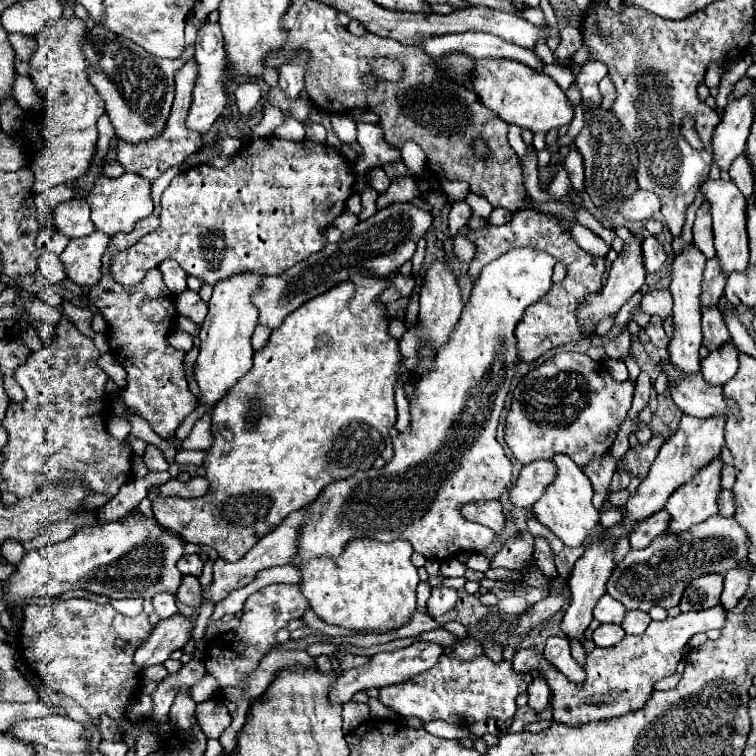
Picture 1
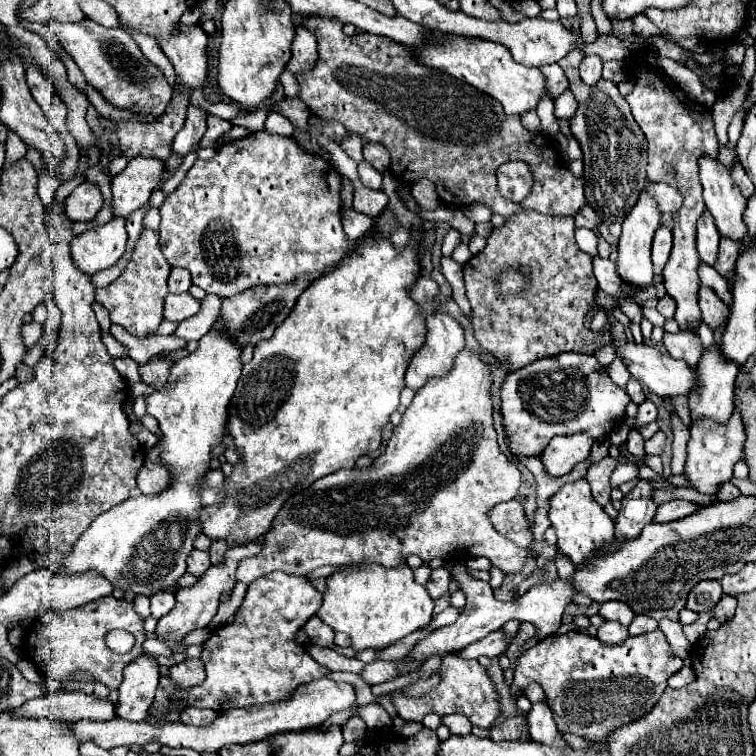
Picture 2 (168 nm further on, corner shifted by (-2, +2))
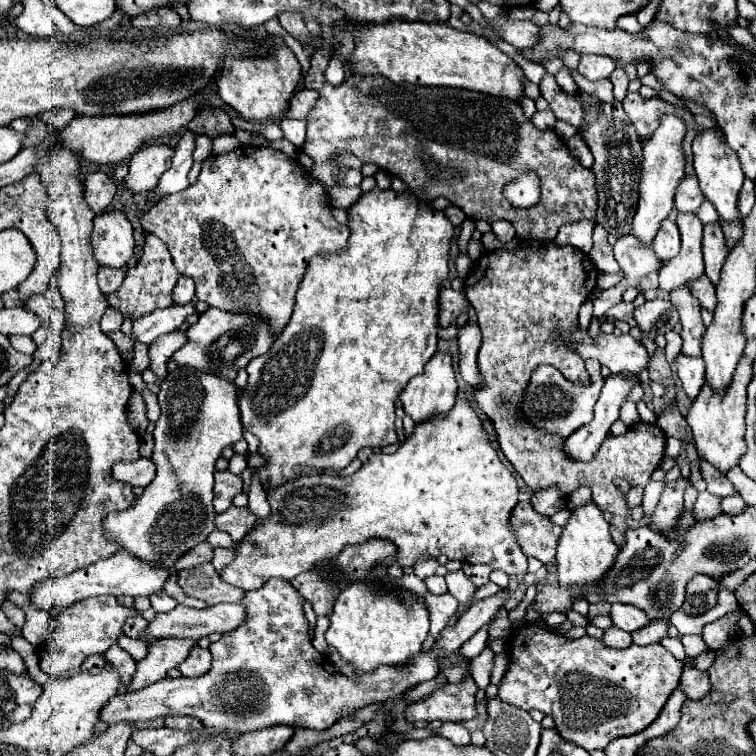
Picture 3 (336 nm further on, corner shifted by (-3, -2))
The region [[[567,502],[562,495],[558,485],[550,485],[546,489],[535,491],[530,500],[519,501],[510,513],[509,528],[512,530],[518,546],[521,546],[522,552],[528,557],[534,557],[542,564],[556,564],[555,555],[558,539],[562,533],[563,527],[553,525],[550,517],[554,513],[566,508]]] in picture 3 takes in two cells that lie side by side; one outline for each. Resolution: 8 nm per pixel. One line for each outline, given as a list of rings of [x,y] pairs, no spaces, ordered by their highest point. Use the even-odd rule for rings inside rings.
[[[550,485],[546,489],[535,491],[530,498],[532,506],[538,513],[551,517],[554,513],[566,508],[567,502],[558,485]]]
[[[531,500],[519,501],[514,507],[509,528],[527,558],[534,557],[544,566],[556,564],[556,548],[563,527],[553,525],[549,517],[535,511]]]

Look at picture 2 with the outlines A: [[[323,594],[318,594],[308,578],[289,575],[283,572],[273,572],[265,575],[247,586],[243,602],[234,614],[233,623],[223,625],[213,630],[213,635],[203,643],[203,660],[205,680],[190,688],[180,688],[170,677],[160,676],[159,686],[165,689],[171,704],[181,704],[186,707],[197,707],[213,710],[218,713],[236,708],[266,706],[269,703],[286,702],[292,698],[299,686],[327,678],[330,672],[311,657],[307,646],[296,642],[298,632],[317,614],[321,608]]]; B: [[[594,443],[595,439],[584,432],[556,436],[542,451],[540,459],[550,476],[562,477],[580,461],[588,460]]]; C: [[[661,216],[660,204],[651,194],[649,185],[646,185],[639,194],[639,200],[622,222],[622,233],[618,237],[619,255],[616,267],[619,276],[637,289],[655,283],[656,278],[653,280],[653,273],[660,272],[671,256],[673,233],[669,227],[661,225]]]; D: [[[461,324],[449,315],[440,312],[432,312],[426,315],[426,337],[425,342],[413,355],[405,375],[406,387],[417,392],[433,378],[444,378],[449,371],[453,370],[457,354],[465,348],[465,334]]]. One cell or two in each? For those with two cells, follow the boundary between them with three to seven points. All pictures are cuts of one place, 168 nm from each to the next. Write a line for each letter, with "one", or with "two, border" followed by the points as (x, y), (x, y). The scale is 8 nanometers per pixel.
A: one
B: one
C: two, border (660, 224), (654, 233), (651, 243), (651, 261), (655, 271)
D: one

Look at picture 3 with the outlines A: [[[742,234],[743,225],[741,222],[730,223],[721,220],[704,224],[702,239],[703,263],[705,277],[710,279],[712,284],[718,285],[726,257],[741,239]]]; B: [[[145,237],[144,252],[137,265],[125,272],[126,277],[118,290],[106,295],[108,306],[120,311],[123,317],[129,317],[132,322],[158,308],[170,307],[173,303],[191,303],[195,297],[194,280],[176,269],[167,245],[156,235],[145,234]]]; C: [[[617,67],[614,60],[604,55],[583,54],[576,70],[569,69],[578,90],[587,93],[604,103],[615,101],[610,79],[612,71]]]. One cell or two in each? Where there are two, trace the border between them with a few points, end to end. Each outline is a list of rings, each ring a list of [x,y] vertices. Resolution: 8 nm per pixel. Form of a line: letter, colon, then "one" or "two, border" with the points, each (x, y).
A: two, border (720, 221), (723, 237), (728, 252)
B: two, border (181, 274), (176, 279), (171, 291), (173, 302)
C: two, border (577, 69), (590, 80), (606, 78)

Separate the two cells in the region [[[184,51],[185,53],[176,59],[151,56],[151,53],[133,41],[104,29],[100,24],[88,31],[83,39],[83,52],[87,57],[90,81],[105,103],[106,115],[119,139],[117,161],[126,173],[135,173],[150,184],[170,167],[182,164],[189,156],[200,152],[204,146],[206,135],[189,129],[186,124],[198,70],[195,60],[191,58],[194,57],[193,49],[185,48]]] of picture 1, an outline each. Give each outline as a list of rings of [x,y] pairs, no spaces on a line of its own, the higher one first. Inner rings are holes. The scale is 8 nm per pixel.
[[[100,24],[87,32],[83,39],[83,52],[87,57],[90,81],[104,101],[106,115],[109,117],[115,135],[120,141],[138,145],[142,142],[154,140],[163,132],[174,101],[175,74],[178,74],[186,61],[190,61],[191,57],[194,57],[193,49],[185,48],[184,51],[185,53],[176,59],[166,59],[151,56],[151,53],[140,48],[133,41],[127,40],[126,37],[120,37],[111,30],[104,29]]]
[[[191,58],[183,64],[178,74],[175,74],[174,85],[174,101],[170,108],[169,118],[165,125],[165,129],[154,140],[142,142],[142,144],[131,145],[124,141],[118,141],[118,152],[116,154],[117,161],[123,166],[126,173],[135,173],[148,183],[153,183],[164,171],[170,167],[182,164],[188,160],[188,157],[200,152],[206,135],[189,129],[186,124],[187,114],[191,109],[193,101],[193,91],[195,79],[197,78],[196,62]]]

